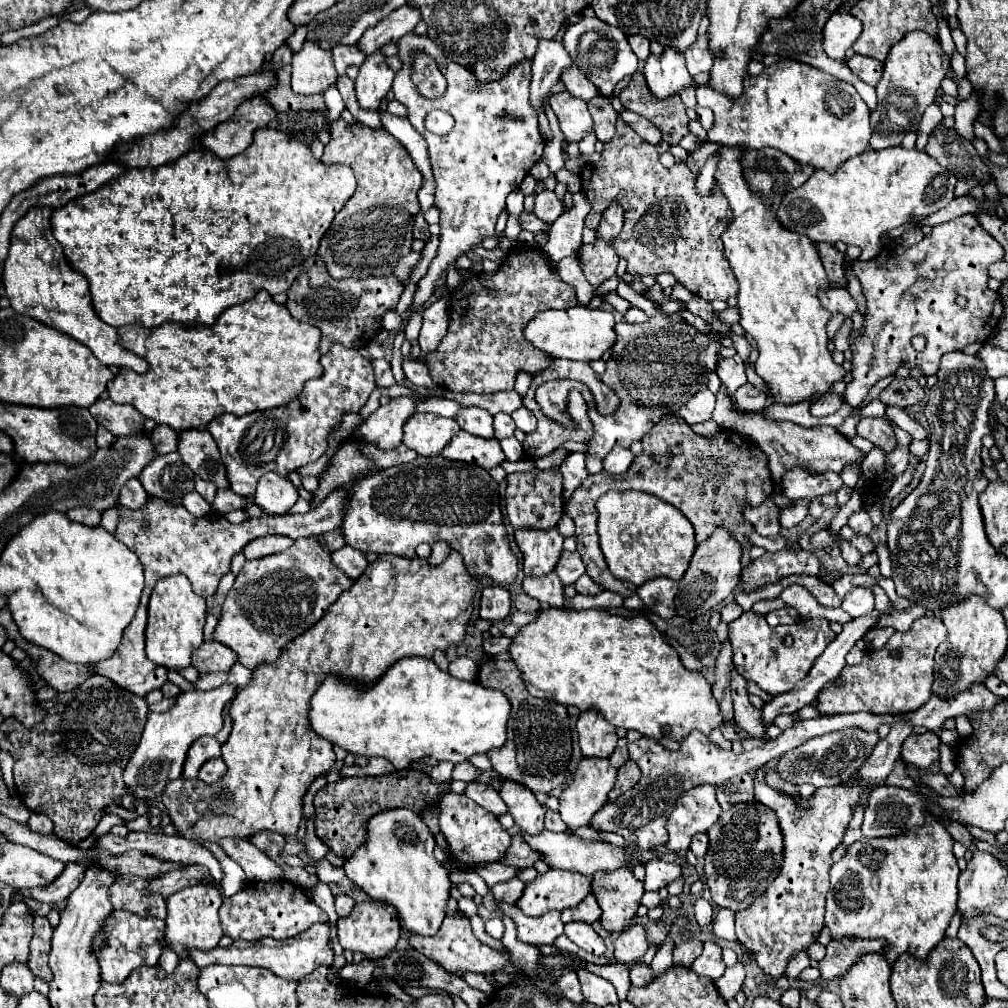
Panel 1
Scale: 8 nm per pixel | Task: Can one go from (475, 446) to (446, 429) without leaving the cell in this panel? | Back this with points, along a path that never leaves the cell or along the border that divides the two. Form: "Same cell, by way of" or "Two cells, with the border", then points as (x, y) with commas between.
Two cells, with the border (440, 456), (443, 449), (453, 440), (453, 437), (456, 437), (457, 433), (462, 430)

